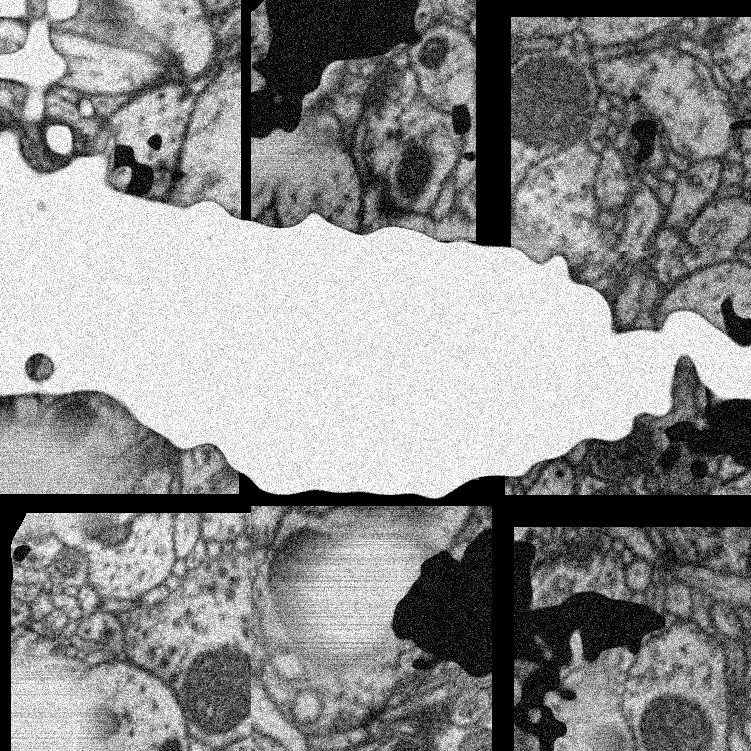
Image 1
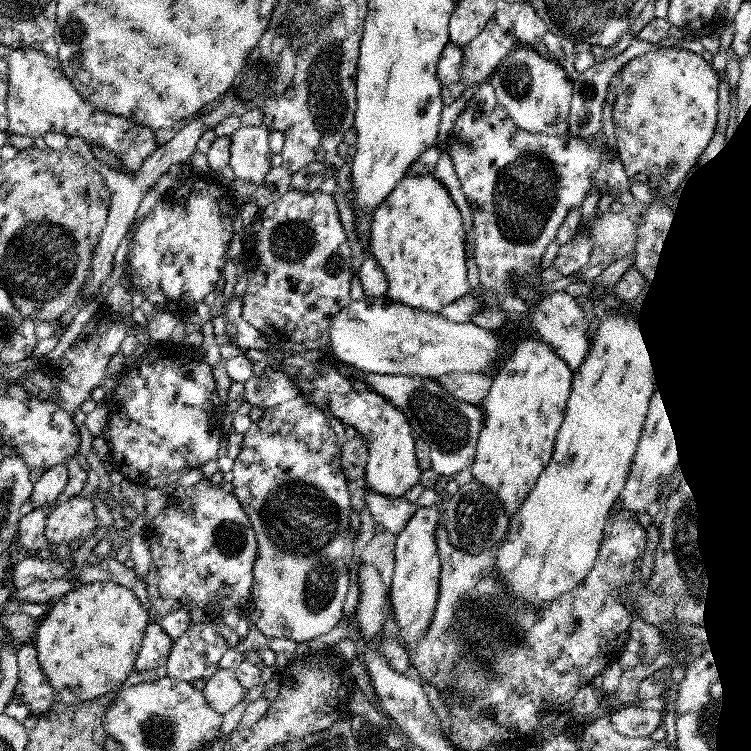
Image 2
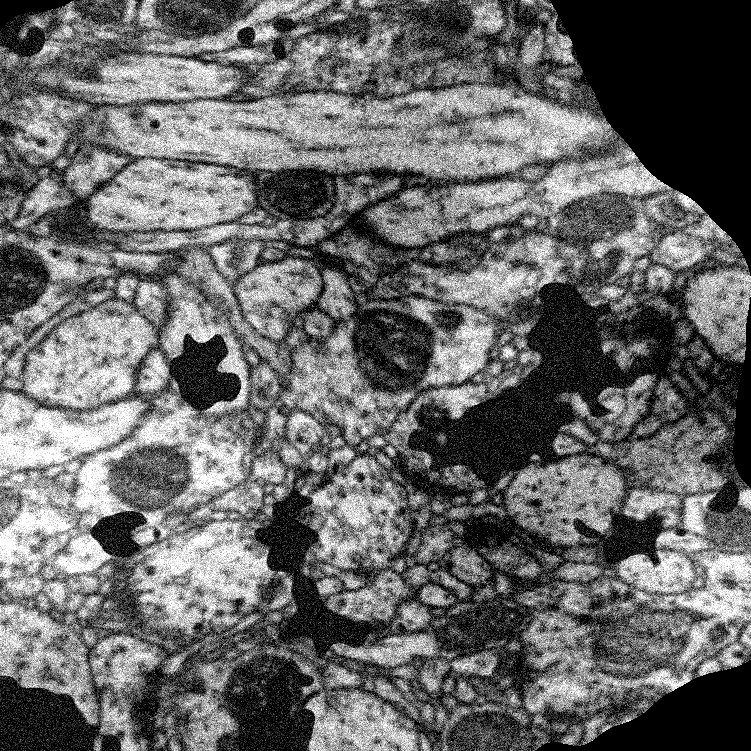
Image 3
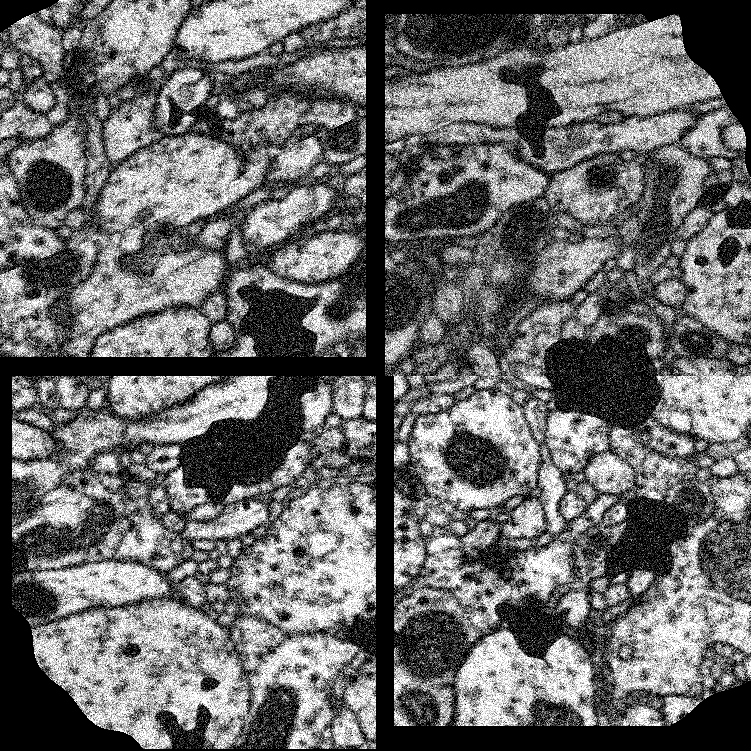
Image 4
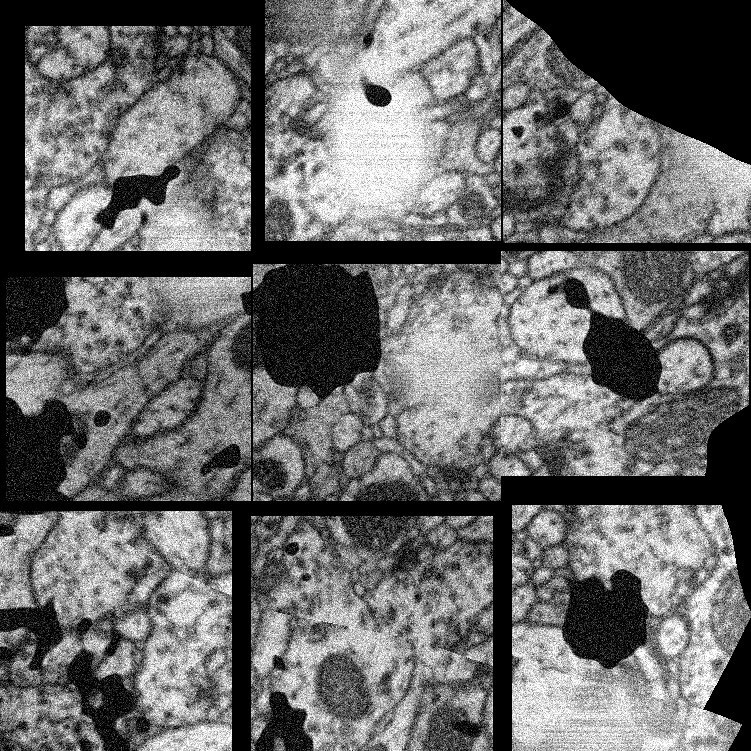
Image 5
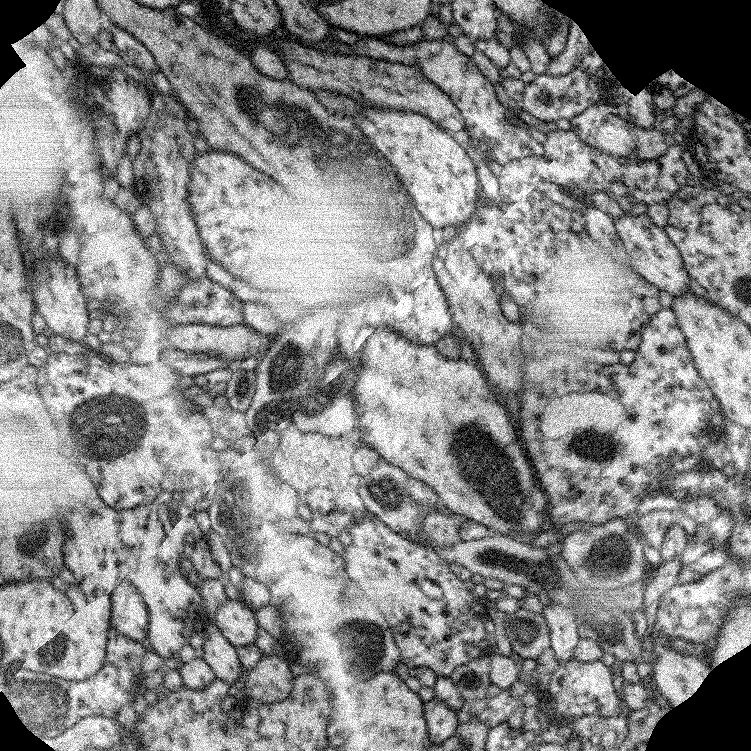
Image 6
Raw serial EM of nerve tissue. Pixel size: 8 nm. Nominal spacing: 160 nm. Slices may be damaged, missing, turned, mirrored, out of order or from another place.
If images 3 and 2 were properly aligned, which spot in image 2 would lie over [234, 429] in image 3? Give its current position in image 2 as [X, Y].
[293, 325]

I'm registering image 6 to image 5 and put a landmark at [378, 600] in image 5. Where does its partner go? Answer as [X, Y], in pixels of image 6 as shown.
[151, 522]

